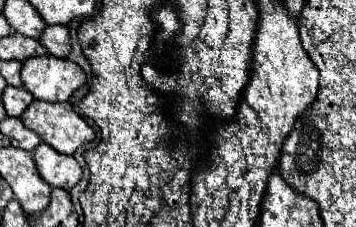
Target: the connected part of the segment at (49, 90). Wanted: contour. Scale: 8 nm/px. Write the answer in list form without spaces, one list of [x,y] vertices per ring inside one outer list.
[[[27,58],[21,68],[21,80],[37,100],[67,102],[71,94],[85,84],[83,70],[67,58]]]

